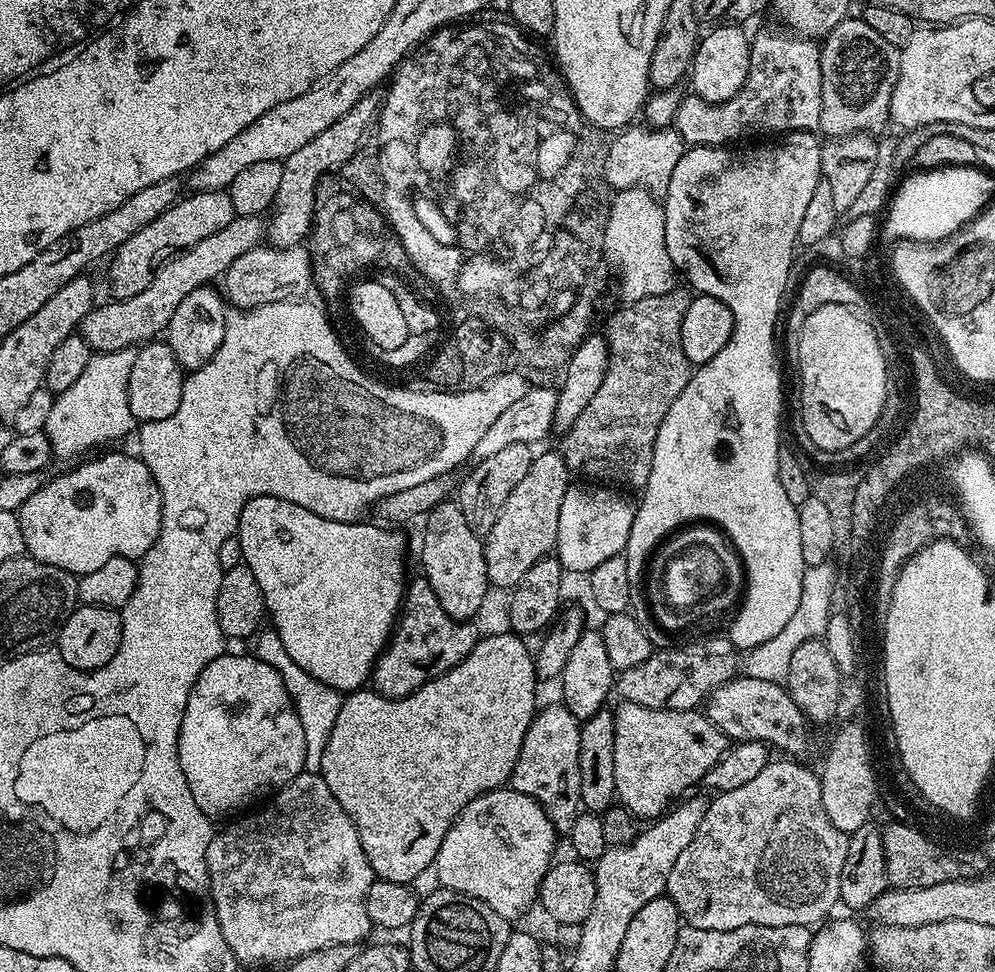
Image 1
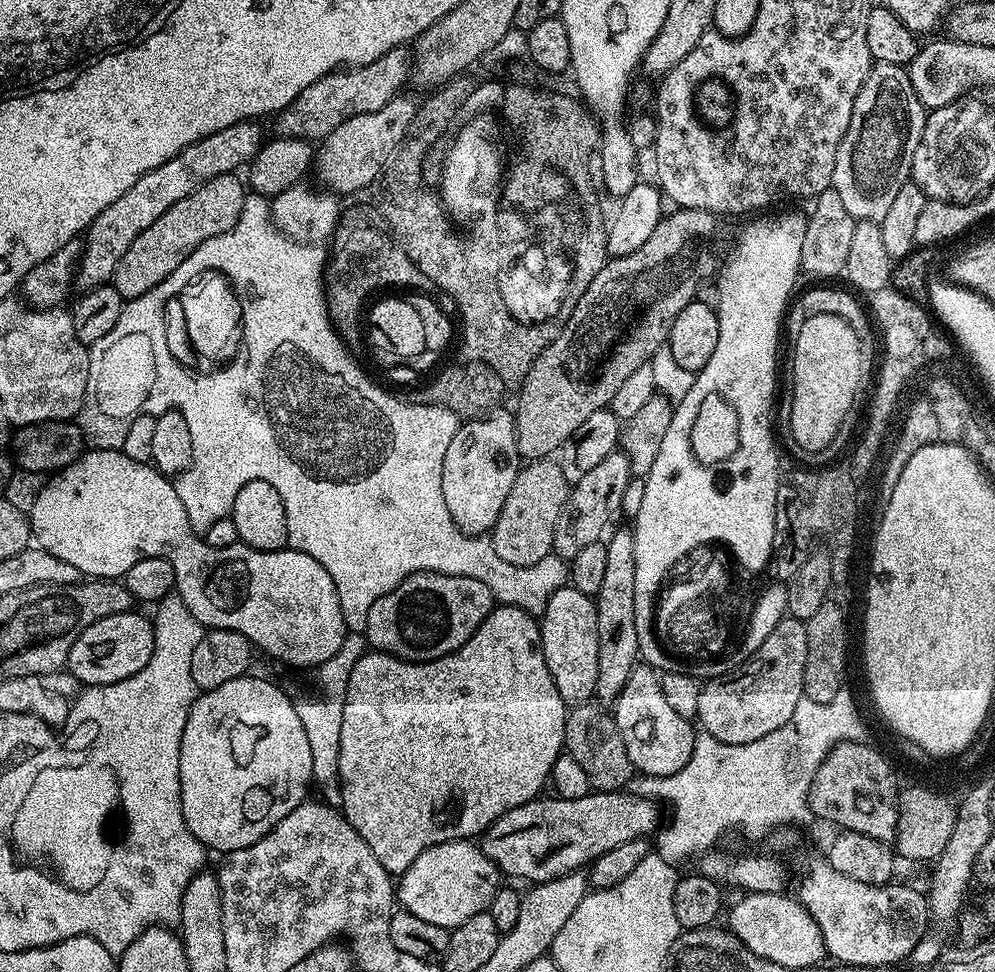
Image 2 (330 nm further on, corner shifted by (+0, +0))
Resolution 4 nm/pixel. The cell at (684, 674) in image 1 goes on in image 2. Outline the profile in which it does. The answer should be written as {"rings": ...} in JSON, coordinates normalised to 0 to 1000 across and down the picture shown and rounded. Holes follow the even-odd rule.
{"rings":[[[789,633],[788,638],[782,640],[778,652],[774,652],[774,656],[770,656],[770,660],[766,660],[763,669],[751,676],[737,691],[724,691],[707,701],[702,720],[703,748],[724,763],[748,765],[759,763],[762,759],[769,758],[774,752],[789,746],[798,730],[801,729],[803,720],[808,718],[811,668],[811,641]]]}

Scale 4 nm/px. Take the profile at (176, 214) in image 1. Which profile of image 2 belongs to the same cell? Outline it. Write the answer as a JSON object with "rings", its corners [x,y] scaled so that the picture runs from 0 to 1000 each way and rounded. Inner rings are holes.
{"rings":[[[219,179],[219,183],[211,183],[207,191],[199,191],[199,195],[183,204],[183,208],[175,208],[175,212],[171,212],[155,233],[143,237],[143,241],[135,245],[131,257],[123,261],[111,289],[119,302],[123,302],[126,311],[143,307],[143,302],[171,286],[171,282],[175,282],[175,278],[179,278],[179,274],[183,274],[203,249],[211,249],[211,245],[219,245],[219,241],[227,241],[227,237],[237,231],[239,220],[243,220],[246,201],[247,189],[240,180]]]}

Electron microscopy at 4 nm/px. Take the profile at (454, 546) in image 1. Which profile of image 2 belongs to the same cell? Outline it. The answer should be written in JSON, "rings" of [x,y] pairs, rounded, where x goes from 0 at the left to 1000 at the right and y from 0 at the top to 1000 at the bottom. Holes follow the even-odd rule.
{"rings":[[[507,418],[494,419],[482,429],[463,435],[456,451],[452,451],[448,471],[444,471],[444,512],[448,512],[448,525],[452,525],[452,533],[466,550],[482,553],[493,548],[524,480],[519,429],[512,421],[510,424]]]}

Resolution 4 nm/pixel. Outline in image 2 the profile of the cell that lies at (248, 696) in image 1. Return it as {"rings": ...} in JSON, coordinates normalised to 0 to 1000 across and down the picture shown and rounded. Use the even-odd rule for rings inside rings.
{"rings":[[[250,693],[240,695],[231,702],[223,702],[223,706],[210,708],[202,711],[193,724],[191,735],[187,739],[187,751],[183,751],[183,767],[181,769],[181,779],[179,780],[179,792],[181,793],[181,824],[183,825],[183,837],[187,842],[187,850],[199,866],[203,866],[206,873],[213,872],[220,879],[228,879],[235,874],[243,874],[247,870],[255,870],[270,856],[291,833],[295,833],[302,827],[307,826],[310,815],[310,807],[315,806],[314,785],[312,784],[312,762],[308,759],[308,751],[304,751],[304,739],[299,739],[297,720],[289,717],[277,704],[272,704],[269,700],[264,700],[261,695]]]}

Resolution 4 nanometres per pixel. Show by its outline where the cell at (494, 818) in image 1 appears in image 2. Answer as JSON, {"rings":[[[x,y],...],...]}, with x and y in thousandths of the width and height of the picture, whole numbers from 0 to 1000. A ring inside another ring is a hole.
{"rings":[[[453,864],[432,870],[416,883],[416,891],[408,895],[400,905],[400,930],[405,937],[416,940],[428,949],[436,949],[436,953],[444,953],[451,957],[460,954],[468,944],[476,944],[476,940],[491,937],[496,920],[505,912],[505,898],[492,883],[483,874],[481,867],[474,864]]]}

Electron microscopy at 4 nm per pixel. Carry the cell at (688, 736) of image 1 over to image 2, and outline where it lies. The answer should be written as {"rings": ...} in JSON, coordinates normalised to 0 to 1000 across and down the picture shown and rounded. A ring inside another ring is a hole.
{"rings":[[[640,682],[632,693],[632,700],[617,723],[617,736],[621,751],[629,763],[629,776],[633,776],[633,784],[640,795],[649,798],[680,796],[693,783],[701,750],[696,742],[681,735],[681,730],[675,729],[673,722],[669,722],[669,714],[665,714],[663,705],[663,692],[652,683]]]}

